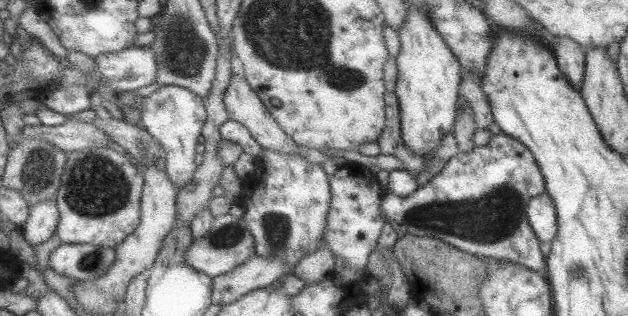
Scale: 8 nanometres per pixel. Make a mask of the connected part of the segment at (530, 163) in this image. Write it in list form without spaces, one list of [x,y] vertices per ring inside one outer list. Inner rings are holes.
[[[502,132],[493,135],[485,146],[475,146],[471,151],[459,152],[450,158],[443,169],[426,184],[419,186],[411,195],[401,197],[394,193],[384,194],[380,209],[392,224],[406,225],[409,232],[416,236],[431,236],[458,247],[471,255],[493,257],[519,264],[537,272],[546,269],[547,261],[539,246],[540,239],[535,235],[526,214],[531,198],[546,193],[545,180],[534,155],[518,139]]]

